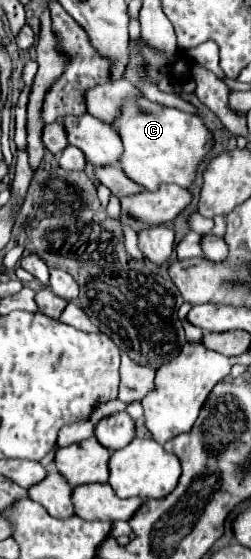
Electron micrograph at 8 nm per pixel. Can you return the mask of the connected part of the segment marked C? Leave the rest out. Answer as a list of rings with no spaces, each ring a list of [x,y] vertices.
[[[146,97],[138,103],[126,103],[114,129],[120,133],[124,143],[120,167],[146,191],[156,191],[162,183],[180,187],[194,185],[200,163],[204,163],[214,149],[214,137],[198,115],[156,105]]]

